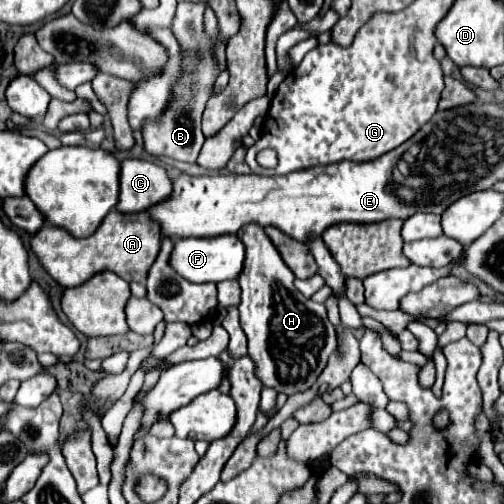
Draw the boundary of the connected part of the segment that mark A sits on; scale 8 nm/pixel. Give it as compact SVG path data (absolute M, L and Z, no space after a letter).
M111 210L97 228L97 232L89 238L77 240L69 232L59 230L57 226L43 226L39 232L31 236L29 246L41 262L41 266L57 284L65 288L75 288L101 270L111 270L127 282L143 282L153 260L157 258L159 240L159 224L153 222L147 212L121 214L117 210Z

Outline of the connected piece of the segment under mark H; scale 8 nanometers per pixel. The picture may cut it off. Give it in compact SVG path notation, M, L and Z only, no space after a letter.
M243 226L237 232L237 238L241 238L241 242L245 244L245 264L237 278L241 286L241 328L245 330L249 340L249 354L257 362L257 376L261 378L263 386L271 386L277 392L285 392L287 396L295 394L297 390L307 390L323 372L329 354L337 348L337 332L327 320L327 308L315 306L307 298L301 298L301 292L297 292L297 288L293 286L295 274L285 266L283 258L277 254L277 248L273 246L273 242L269 242L261 226Z

